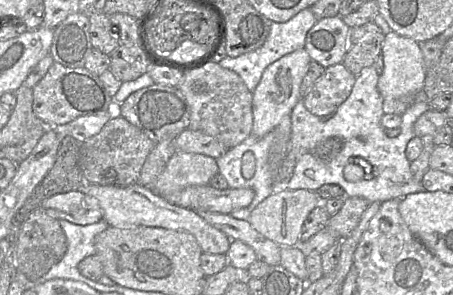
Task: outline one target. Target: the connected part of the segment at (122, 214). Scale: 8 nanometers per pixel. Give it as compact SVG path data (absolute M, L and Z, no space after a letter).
M84 182L80 191L98 200L103 212L103 221L112 227L120 229L155 227L185 231L192 234L200 245L202 252L208 254L226 254L230 247L232 240L205 221L196 211L169 203L150 187L138 183L128 186L115 186Z

